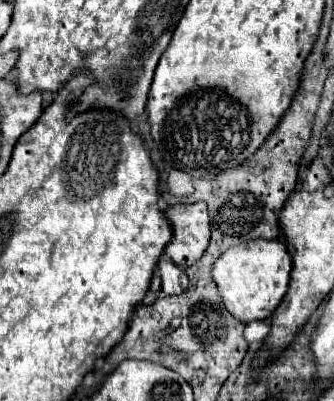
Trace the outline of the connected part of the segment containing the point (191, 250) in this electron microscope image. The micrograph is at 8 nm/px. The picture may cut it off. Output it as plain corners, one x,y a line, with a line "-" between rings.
206,203
174,205
166,209
166,219
172,225
172,241
164,253
178,265
194,265
206,251
210,241
210,219

